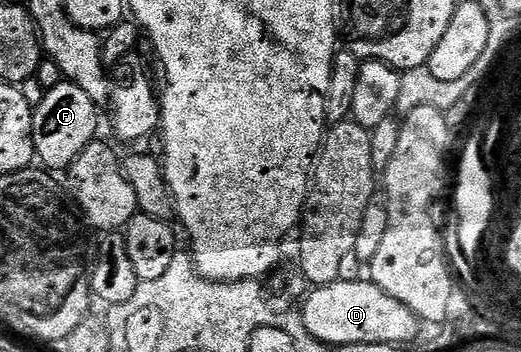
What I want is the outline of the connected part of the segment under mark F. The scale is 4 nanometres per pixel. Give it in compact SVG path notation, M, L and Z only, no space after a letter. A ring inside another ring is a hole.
M69 82L57 84L43 96L46 97L34 108L34 151L48 167L66 170L89 144L95 143L100 108L78 84Z

